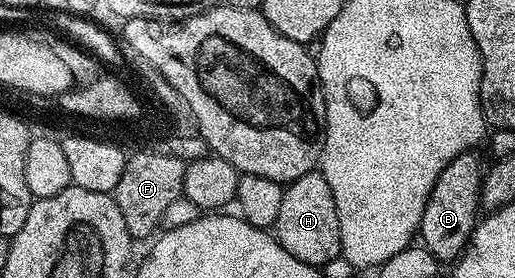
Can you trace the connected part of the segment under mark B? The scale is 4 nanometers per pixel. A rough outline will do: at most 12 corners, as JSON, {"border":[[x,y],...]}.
{"border":[[453,157],[417,235],[439,261],[467,248],[481,215],[484,164]]}

